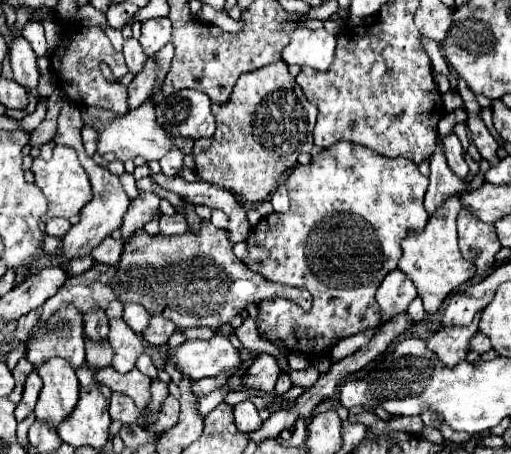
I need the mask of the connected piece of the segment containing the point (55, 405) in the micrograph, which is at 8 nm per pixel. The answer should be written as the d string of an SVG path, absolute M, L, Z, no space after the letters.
M62 358L46 360L46 364L40 364L36 370L44 380L44 388L34 410L36 420L52 422L56 426L74 410L78 402L76 372Z

